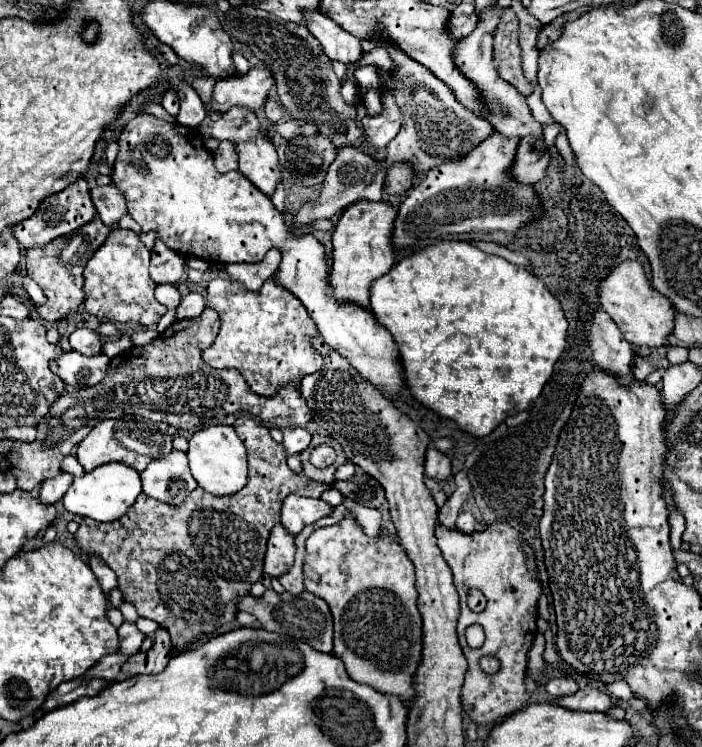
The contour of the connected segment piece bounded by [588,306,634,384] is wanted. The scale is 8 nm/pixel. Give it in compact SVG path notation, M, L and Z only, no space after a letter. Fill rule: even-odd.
M596 306L592 332L588 332L588 344L592 348L592 360L598 368L612 372L624 384L634 380L630 372L630 362L634 356L632 344L624 340L616 322L612 322L602 306Z

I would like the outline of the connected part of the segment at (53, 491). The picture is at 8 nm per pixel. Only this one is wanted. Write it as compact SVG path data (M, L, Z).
M62 472L56 478L50 478L48 482L42 482L40 496L44 496L44 500L48 500L48 504L56 504L62 498L62 494L68 490L68 486L72 484L72 478L74 478L72 474Z

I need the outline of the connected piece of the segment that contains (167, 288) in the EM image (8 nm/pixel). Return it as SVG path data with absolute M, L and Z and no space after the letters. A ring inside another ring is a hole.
M160 284L156 286L156 300L164 304L170 314L174 314L174 308L180 304L180 292L172 284Z

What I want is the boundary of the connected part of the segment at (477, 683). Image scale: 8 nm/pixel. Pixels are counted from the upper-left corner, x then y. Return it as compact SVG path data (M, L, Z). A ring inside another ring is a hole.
M492 522L486 530L474 534L462 534L460 530L448 530L444 526L438 526L436 538L442 556L452 570L454 586L462 600L458 638L468 660L462 688L462 706L478 726L494 728L530 704L530 694L526 692L524 678L528 670L528 650L536 636L536 604L542 594L542 584L540 580L534 580L526 568L526 554L522 550L522 544L526 542L524 534L504 522ZM470 588L478 588L480 592L484 592L488 600L486 610L472 612L468 608L466 592ZM472 624L480 624L486 632L486 642L478 650L468 648L464 638L466 628ZM486 654L500 660L500 670L496 674L486 674L482 668L478 668L478 660Z

